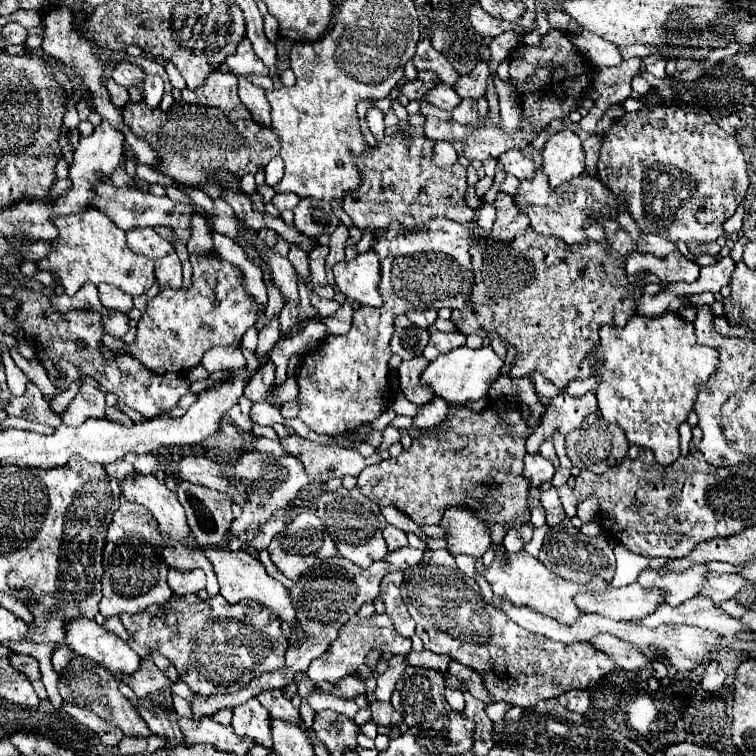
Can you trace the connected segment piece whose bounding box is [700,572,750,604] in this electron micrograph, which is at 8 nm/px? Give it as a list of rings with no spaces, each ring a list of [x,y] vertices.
[[[712,572],[712,574],[708,574],[706,584],[702,586],[700,594],[708,596],[716,604],[720,604],[724,600],[734,598],[736,592],[746,584],[750,584],[750,582],[744,580],[740,574],[716,574],[716,572]]]

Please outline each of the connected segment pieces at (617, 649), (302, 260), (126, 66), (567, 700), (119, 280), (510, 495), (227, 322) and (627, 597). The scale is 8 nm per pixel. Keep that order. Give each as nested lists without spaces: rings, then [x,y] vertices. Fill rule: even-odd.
[[[598,634],[588,644],[608,654],[616,662],[616,666],[622,670],[642,670],[652,664],[648,658],[640,656],[638,648],[632,648],[630,644],[624,644],[622,640],[616,640],[614,636],[608,636],[608,634]]]
[[[290,246],[288,260],[290,260],[290,262],[292,262],[292,266],[296,268],[298,276],[300,276],[304,282],[308,282],[308,280],[310,280],[310,270],[308,270],[308,254],[306,254],[302,248]]]
[[[122,62],[112,70],[114,82],[118,82],[120,86],[124,86],[128,90],[138,88],[142,92],[142,96],[144,96],[144,76],[146,76],[144,70],[132,62]]]
[[[572,690],[572,692],[560,694],[560,696],[558,696],[558,702],[560,702],[566,710],[570,710],[570,712],[580,712],[580,714],[584,714],[584,712],[588,710],[588,706],[590,706],[590,698],[588,698],[588,694],[582,692],[582,690]]]
[[[86,208],[78,214],[56,216],[54,226],[58,228],[58,238],[50,242],[50,254],[36,262],[40,270],[48,270],[58,274],[60,286],[68,296],[74,296],[78,288],[86,282],[92,284],[112,284],[130,296],[144,294],[154,282],[154,268],[152,260],[146,256],[134,254],[124,242],[124,230],[116,228],[104,212],[96,208]]]
[[[498,396],[482,412],[472,412],[466,404],[452,404],[448,410],[446,420],[434,432],[422,432],[412,438],[410,450],[402,452],[396,458],[382,460],[380,464],[364,468],[358,476],[358,488],[378,506],[394,506],[408,514],[418,526],[426,524],[440,524],[442,514],[450,506],[462,506],[474,512],[482,522],[488,522],[492,544],[502,544],[506,530],[514,526],[522,526],[530,522],[528,512],[528,490],[530,484],[524,478],[524,454],[526,454],[526,440],[534,432],[530,430],[528,422],[522,416],[522,400],[518,396]],[[478,488],[486,488],[486,492],[472,496]]]
[[[210,252],[206,256],[202,254],[190,254],[190,262],[194,268],[194,286],[190,290],[178,290],[178,288],[162,288],[158,296],[148,304],[146,312],[142,314],[138,322],[138,340],[142,344],[126,344],[124,354],[130,354],[138,358],[148,370],[166,374],[166,372],[186,372],[202,362],[202,356],[206,350],[214,346],[230,346],[240,344],[244,332],[256,324],[260,306],[254,302],[254,298],[246,292],[242,284],[242,272],[234,268],[228,260],[224,260],[218,252]]]
[[[632,582],[624,588],[606,588],[604,592],[586,594],[580,592],[574,596],[574,602],[580,612],[598,614],[612,620],[638,620],[656,608],[660,602],[660,592],[646,592],[640,584]]]

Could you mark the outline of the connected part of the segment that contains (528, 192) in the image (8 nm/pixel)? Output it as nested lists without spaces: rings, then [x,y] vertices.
[[[536,170],[534,178],[522,180],[516,194],[514,194],[514,204],[520,208],[522,214],[530,218],[530,226],[542,234],[542,236],[556,236],[564,240],[566,244],[582,244],[586,242],[584,234],[584,222],[588,220],[590,214],[606,220],[606,214],[612,210],[626,208],[624,196],[612,194],[612,190],[602,184],[594,176],[578,176],[576,180],[570,180],[568,184],[562,184],[558,190],[550,188],[548,178],[542,170]]]

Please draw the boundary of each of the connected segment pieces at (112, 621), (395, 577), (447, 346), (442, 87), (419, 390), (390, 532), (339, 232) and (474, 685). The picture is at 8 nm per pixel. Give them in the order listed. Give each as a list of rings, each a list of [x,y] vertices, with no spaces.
[[[114,616],[114,618],[108,618],[108,620],[106,620],[106,622],[102,624],[102,626],[104,626],[106,630],[112,630],[112,632],[114,632],[116,636],[120,636],[120,638],[122,638],[122,640],[124,641],[128,641],[128,638],[131,637],[128,636],[128,632],[126,632],[126,628],[122,626],[122,622],[120,622],[120,620],[116,618],[116,616]]]
[[[396,571],[393,573],[387,574],[381,581],[380,585],[380,599],[383,599],[383,595],[386,592],[387,585],[390,583],[393,583],[395,585],[400,585],[402,583],[403,572],[402,571]]]
[[[434,332],[430,334],[430,342],[424,350],[424,356],[432,362],[436,360],[440,354],[456,348],[456,346],[462,346],[466,344],[466,336],[460,334],[460,332],[452,332],[452,334],[446,334],[446,332]]]
[[[438,84],[436,88],[428,90],[426,102],[436,108],[442,108],[442,110],[452,110],[460,104],[460,96],[456,96],[454,88],[450,88],[448,84]]]
[[[416,356],[412,360],[404,360],[398,366],[398,380],[400,380],[400,392],[414,402],[416,406],[424,406],[428,402],[432,402],[432,390],[424,388],[420,384],[420,372],[428,366],[428,360],[424,356]]]
[[[386,526],[386,528],[384,528],[384,540],[386,540],[386,544],[388,544],[388,550],[390,550],[390,552],[394,552],[394,550],[398,550],[398,548],[408,546],[406,532],[402,532],[402,530],[394,528],[394,526]]]
[[[340,224],[336,228],[336,234],[330,236],[330,254],[326,258],[326,272],[329,284],[334,284],[334,275],[332,273],[334,264],[344,260],[344,244],[346,244],[346,240],[348,240],[348,228],[344,224]]]
[[[450,662],[448,670],[446,670],[446,686],[448,688],[456,688],[456,690],[467,691],[482,700],[482,702],[490,702],[488,700],[488,694],[486,694],[486,688],[480,680],[480,674],[478,672],[472,672],[470,668],[462,666],[460,662]]]

